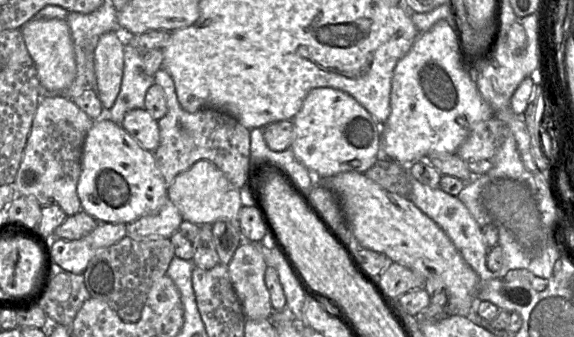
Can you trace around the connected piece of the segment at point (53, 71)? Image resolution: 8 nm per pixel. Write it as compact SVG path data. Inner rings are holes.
M31 19L21 27L27 51L34 62L41 87L48 91L68 88L76 77L76 61L71 32L66 20Z

